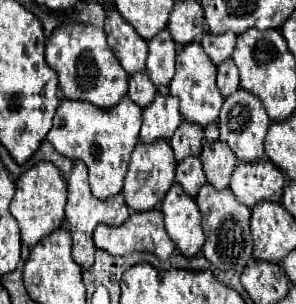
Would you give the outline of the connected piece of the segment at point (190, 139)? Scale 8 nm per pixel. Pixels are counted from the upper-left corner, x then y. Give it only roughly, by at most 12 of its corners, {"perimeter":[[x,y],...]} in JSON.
{"perimeter":[[193,122],[181,126],[169,138],[177,162],[199,156],[203,128]]}

